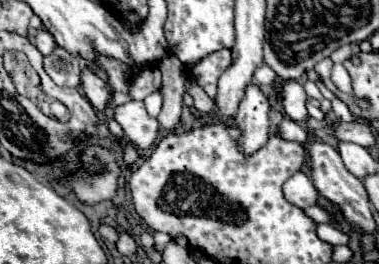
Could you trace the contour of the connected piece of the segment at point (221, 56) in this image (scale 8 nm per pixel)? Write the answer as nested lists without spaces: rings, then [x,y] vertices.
[[[221,49],[221,51],[215,51],[203,59],[199,59],[199,63],[191,65],[187,69],[189,77],[193,81],[197,81],[199,87],[205,89],[205,93],[215,99],[215,87],[217,87],[217,79],[219,75],[231,65],[231,51],[229,49]]]

